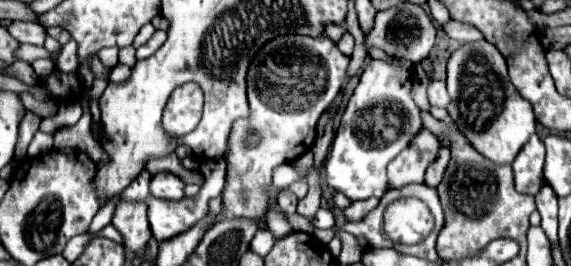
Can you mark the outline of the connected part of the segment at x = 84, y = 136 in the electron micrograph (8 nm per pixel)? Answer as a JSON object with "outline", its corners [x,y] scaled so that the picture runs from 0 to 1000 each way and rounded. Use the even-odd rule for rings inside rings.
{"outline":[[[152,361],[142,368],[142,398],[145,398],[142,451],[131,474],[103,481],[96,496],[96,556],[100,564],[110,564],[110,556],[145,564],[166,609],[187,609],[191,602],[187,571],[177,556],[173,534],[166,534],[166,519],[159,504],[159,436],[152,436]]]}

